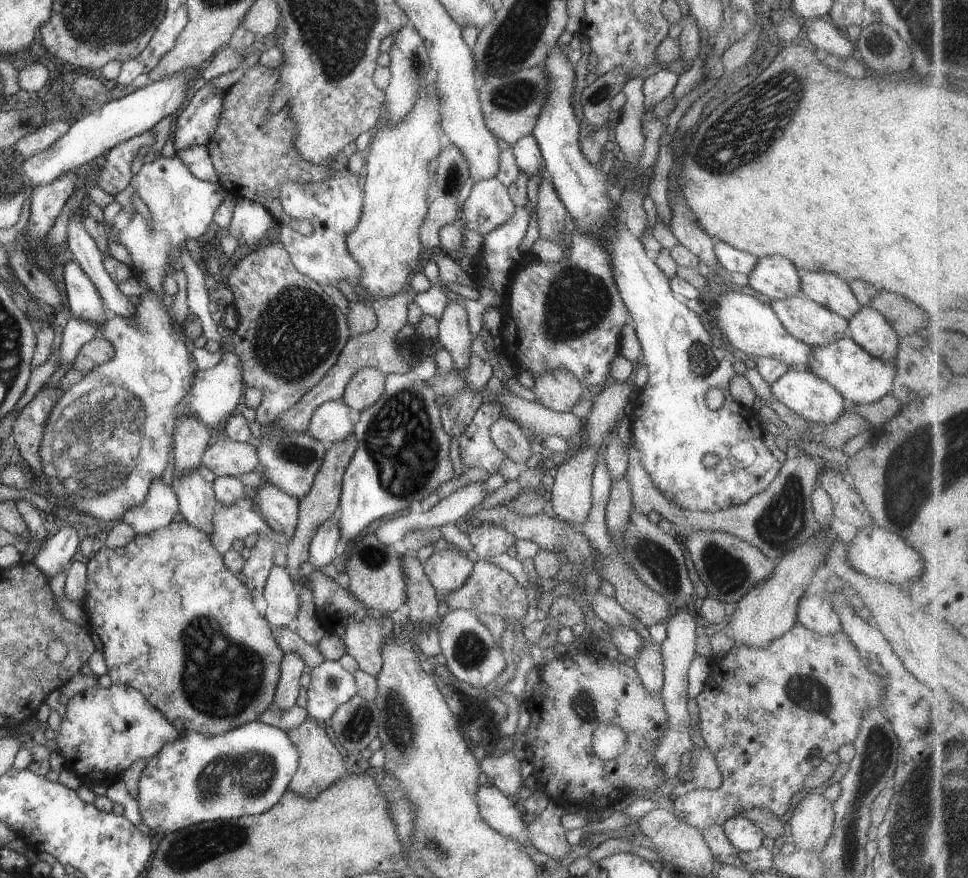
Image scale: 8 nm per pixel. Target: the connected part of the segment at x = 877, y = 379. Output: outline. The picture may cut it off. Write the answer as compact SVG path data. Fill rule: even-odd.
M847 336L828 346L814 347L808 366L813 374L832 384L832 387L836 388L844 399L854 401L858 407L881 400L892 391L892 384L896 380L896 368L893 361L882 361L872 357Z

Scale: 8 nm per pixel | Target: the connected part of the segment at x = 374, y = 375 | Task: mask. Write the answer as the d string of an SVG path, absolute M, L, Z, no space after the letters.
M376 368L358 370L348 382L343 400L351 409L364 411L382 396L385 390L385 375Z

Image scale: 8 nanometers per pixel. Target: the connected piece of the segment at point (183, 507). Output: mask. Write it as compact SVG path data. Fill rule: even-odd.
M194 470L182 478L176 478L172 488L178 495L179 512L184 515L185 522L211 537L214 534L212 520L218 510L213 485L204 480L199 470Z

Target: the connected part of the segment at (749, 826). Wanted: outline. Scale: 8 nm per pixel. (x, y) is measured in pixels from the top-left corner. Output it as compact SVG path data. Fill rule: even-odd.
M734 816L722 824L726 837L735 848L743 852L752 852L763 846L764 832L748 818Z

